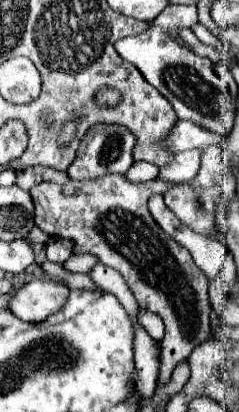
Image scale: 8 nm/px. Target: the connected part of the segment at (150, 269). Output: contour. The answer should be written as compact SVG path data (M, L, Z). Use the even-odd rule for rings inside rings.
M106 174L96 180L86 182L74 182L60 186L54 182L42 182L36 184L30 194L34 198L36 206L36 226L49 236L58 236L64 240L70 240L74 244L74 254L92 254L98 258L100 264L110 266L118 270L132 290L134 298L138 300L140 308L146 308L154 314L158 314L164 320L166 336L162 340L162 368L160 368L160 384L166 384L174 366L184 362L192 350L206 342L212 332L212 304L208 300L208 280L202 274L202 270L194 264L190 252L180 246L176 240L172 240L150 216L148 212L148 200L154 194L164 194L168 186L174 186L166 180L150 180L144 184L132 184L124 180L120 174Z

